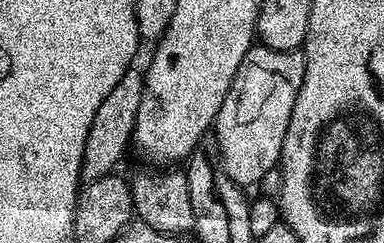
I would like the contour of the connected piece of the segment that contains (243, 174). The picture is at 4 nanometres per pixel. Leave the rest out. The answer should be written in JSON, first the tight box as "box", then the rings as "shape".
{"box":[214,46,304,186],"shape":[[[254,46],[242,58],[242,66],[238,74],[234,74],[234,82],[230,82],[230,90],[222,102],[216,115],[214,136],[216,144],[220,147],[218,160],[224,171],[235,184],[249,186],[259,185],[264,176],[280,163],[282,142],[286,138],[286,130],[290,126],[290,114],[294,110],[294,102],[298,98],[298,90],[304,81],[304,53],[276,52],[273,48]]]}

